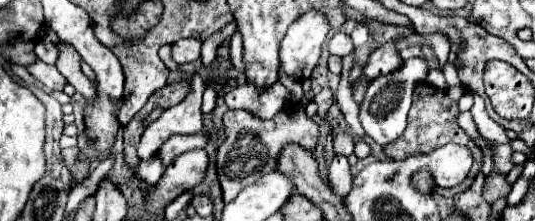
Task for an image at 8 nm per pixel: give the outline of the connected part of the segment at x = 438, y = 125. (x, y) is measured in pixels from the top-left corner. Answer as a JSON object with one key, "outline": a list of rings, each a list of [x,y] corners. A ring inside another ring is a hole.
{"outline":[[[421,83],[421,85],[415,87],[415,93],[413,93],[413,105],[411,105],[411,111],[409,111],[409,127],[405,129],[401,139],[397,139],[395,143],[389,143],[389,145],[383,147],[383,151],[391,159],[405,159],[413,153],[427,153],[427,151],[433,151],[433,149],[443,147],[447,143],[461,143],[461,145],[468,147],[473,157],[472,167],[463,183],[453,188],[437,186],[439,195],[443,195],[443,197],[453,197],[453,195],[467,190],[477,173],[482,169],[482,153],[474,142],[463,133],[463,129],[459,129],[459,125],[455,125],[457,115],[459,115],[459,109],[455,109],[455,101],[449,101],[449,97],[445,93],[441,93],[439,89],[435,89],[433,85]]]}

